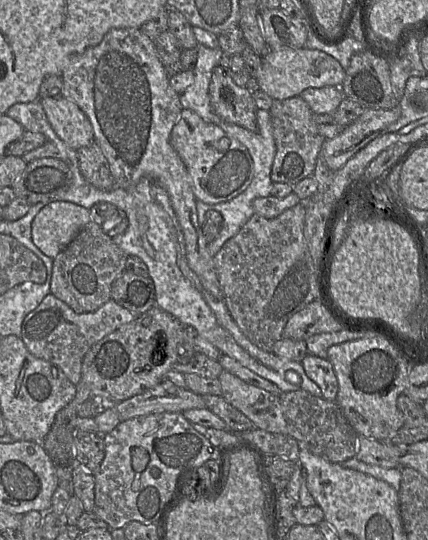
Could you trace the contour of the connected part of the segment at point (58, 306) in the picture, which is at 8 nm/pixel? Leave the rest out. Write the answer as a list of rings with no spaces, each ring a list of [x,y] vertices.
[[[50,293],[25,317],[20,337],[31,354],[60,367],[69,381],[77,385],[81,379],[82,361],[88,350],[102,338],[122,325],[132,322],[139,315],[141,314],[132,313],[112,299],[96,311],[76,313]]]

